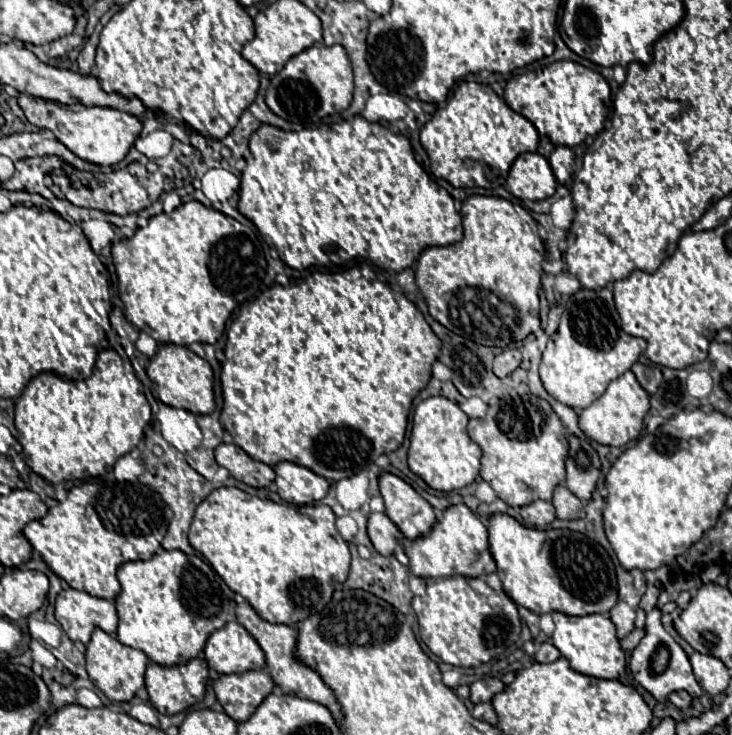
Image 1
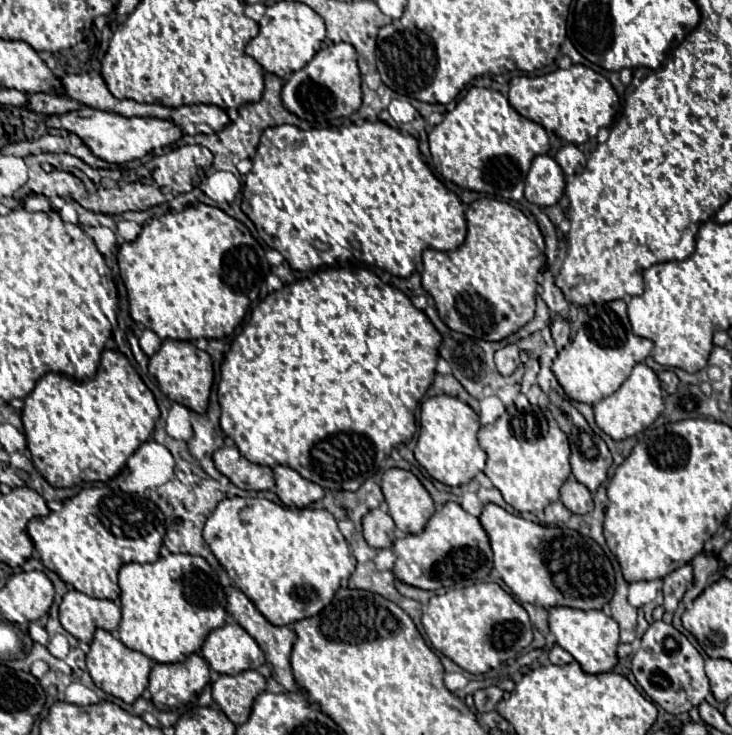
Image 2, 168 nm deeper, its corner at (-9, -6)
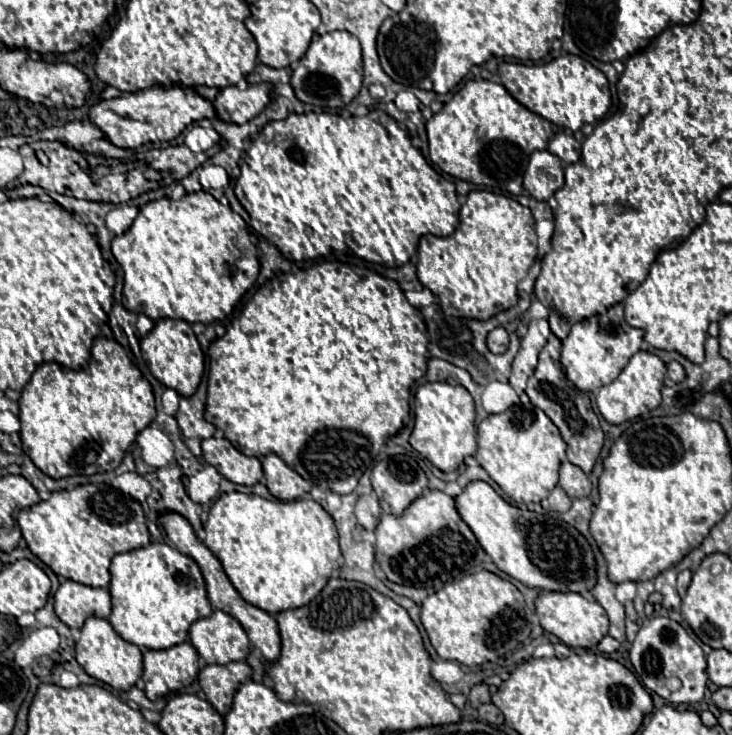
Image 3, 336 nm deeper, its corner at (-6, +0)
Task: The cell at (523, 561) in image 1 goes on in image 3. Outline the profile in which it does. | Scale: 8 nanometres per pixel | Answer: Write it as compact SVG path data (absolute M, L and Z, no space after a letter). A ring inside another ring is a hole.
M485 481L469 483L465 491L455 497L455 507L493 563L525 587L553 593L585 593L597 585L593 549L569 523L509 505Z

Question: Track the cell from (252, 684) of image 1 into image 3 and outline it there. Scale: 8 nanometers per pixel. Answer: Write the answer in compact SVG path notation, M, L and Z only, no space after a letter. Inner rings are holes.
M245 661L227 665L207 665L199 671L199 685L207 701L225 717L233 707L233 697L241 683L251 679L251 667Z

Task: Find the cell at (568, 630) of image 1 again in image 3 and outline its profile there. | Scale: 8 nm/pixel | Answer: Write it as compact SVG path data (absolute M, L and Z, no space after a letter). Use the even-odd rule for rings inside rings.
M543 591L535 603L537 617L541 627L561 639L571 649L595 649L597 643L607 635L607 613L603 613L603 607L595 601L587 601L579 593L551 593Z

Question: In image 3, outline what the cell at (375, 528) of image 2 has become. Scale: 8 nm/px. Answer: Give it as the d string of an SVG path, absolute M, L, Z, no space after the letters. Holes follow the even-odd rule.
M371 493L371 495L361 495L361 497L357 499L355 517L357 517L357 523L359 523L363 529L375 531L375 525L379 523L379 517L381 517L379 499L375 497L375 493Z

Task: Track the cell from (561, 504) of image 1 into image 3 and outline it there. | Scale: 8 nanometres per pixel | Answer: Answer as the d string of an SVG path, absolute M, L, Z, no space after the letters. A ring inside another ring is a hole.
M565 461L559 469L559 487L571 497L571 499L581 499L589 497L591 493L591 481L589 477L577 467Z

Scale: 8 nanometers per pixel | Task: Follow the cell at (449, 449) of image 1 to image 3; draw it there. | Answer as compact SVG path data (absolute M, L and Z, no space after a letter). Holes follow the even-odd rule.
M423 383L415 393L415 429L409 443L437 469L449 473L457 471L465 457L477 453L475 405L469 391L461 385L449 383Z

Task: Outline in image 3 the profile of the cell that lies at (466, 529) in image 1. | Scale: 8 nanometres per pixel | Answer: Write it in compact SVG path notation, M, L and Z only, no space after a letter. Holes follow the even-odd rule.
M427 491L421 497L417 497L401 517L395 515L383 515L377 529L377 561L381 561L381 569L385 571L385 577L399 585L409 587L433 587L439 589L447 583L447 579L459 579L469 573L473 573L485 559L485 551L479 545L477 537L469 529L469 525L461 519L453 497L445 495L443 491Z

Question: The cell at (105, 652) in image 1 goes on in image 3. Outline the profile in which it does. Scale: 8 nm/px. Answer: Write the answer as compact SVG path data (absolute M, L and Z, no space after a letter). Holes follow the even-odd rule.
M89 617L81 629L81 639L75 645L77 663L97 681L107 683L117 691L129 691L143 673L143 653L137 645L123 641L107 619Z

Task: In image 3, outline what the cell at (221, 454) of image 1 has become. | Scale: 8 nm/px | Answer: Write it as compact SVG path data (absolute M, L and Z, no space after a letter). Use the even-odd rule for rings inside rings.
M225 437L203 441L203 457L223 477L239 485L255 485L263 479L263 467L257 457L247 457L237 451Z

